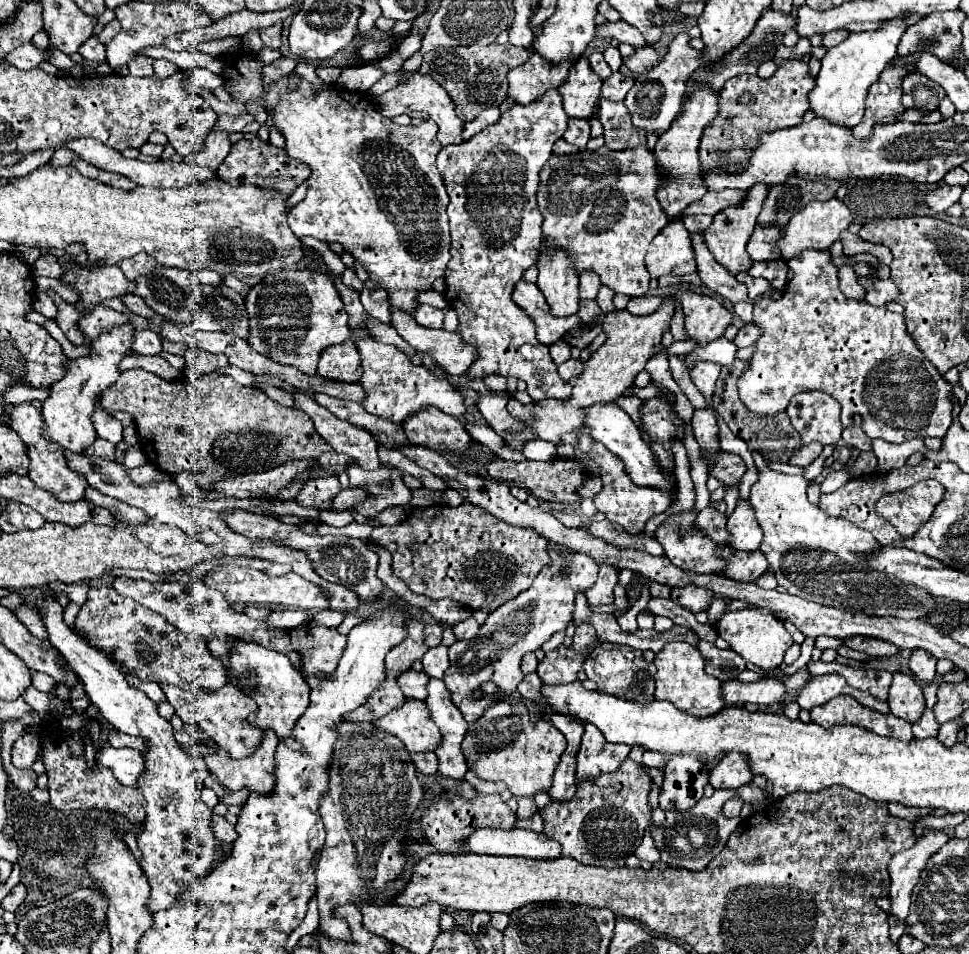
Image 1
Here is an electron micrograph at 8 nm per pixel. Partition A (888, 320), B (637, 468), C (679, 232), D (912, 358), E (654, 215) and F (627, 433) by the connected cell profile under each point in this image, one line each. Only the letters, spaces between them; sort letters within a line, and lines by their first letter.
A D
B F
C
E

